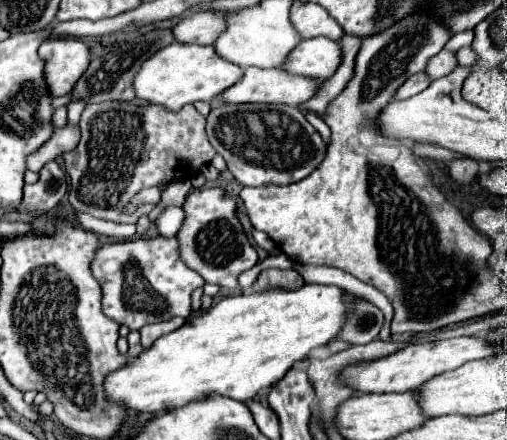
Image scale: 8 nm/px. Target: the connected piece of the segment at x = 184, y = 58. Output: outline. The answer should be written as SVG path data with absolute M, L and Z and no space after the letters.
M176 41L176 43L160 49L158 53L154 53L148 61L144 61L142 69L134 77L134 89L136 89L136 97L146 99L152 105L164 105L170 111L178 111L180 107L184 107L188 103L212 101L214 97L220 95L220 91L226 91L228 87L232 87L232 83L236 83L242 75L244 75L244 69L222 59L214 51L214 45L190 45L190 43L178 43Z

